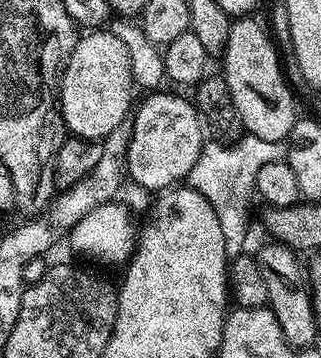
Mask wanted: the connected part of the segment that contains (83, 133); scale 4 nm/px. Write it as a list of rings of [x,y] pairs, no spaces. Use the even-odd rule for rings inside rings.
[[[102,27],[83,32],[61,75],[60,108],[65,128],[83,141],[101,142],[112,131],[123,128],[122,120],[131,116],[136,101],[134,93],[132,63],[124,43]]]

